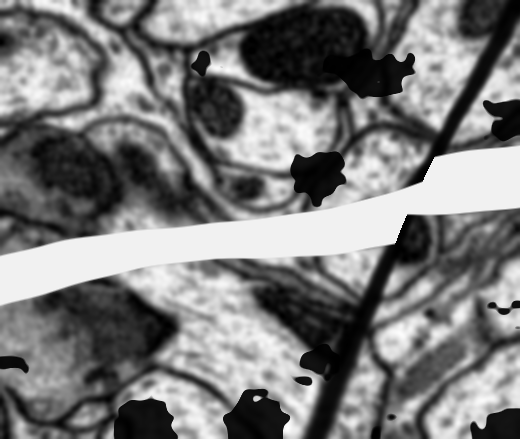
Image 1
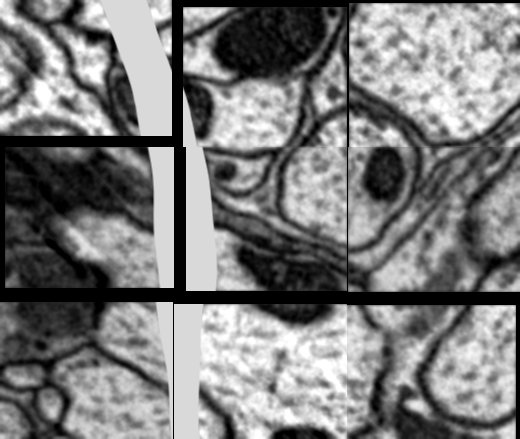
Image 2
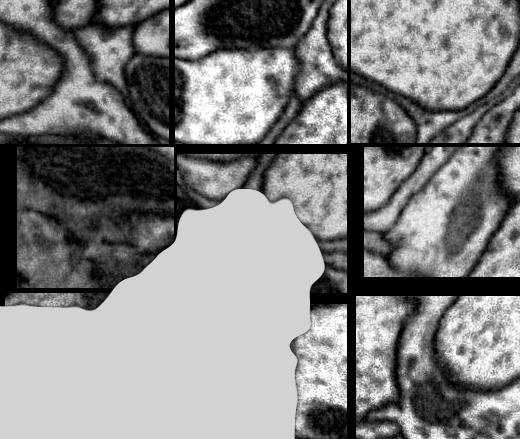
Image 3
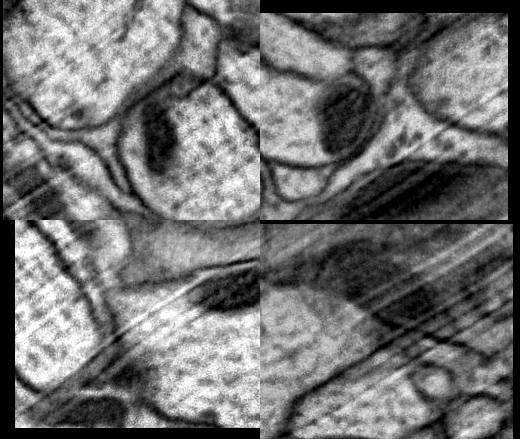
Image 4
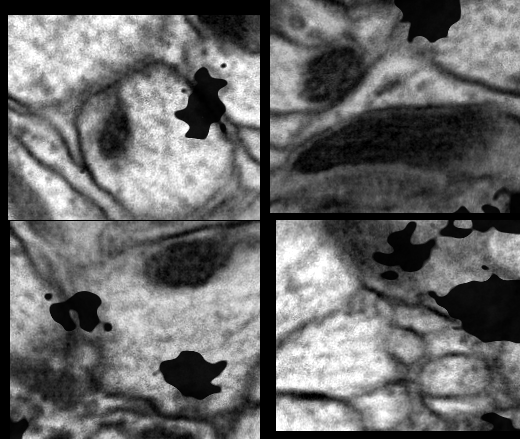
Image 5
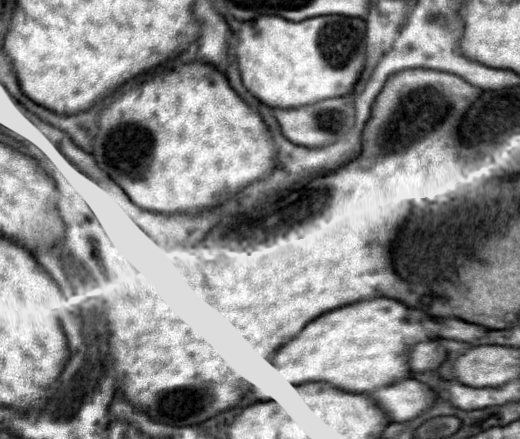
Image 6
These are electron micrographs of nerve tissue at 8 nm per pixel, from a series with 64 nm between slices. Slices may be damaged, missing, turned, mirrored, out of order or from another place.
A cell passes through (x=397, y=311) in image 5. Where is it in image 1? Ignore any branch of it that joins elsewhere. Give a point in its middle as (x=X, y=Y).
(x=89, y=414)

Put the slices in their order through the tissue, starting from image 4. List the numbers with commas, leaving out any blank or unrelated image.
4, 5, 3, 2, 1, 6

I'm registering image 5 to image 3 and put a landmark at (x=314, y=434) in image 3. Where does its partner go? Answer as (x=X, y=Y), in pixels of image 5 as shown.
(x=209, y=415)

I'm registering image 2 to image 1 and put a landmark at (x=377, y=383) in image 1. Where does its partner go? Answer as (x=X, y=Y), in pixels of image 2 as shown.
(x=368, y=350)

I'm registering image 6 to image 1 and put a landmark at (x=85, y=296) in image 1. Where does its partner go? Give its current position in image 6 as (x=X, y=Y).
(x=449, y=208)

